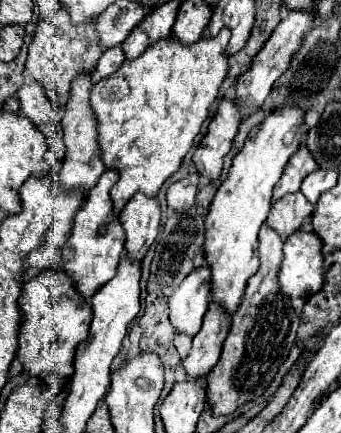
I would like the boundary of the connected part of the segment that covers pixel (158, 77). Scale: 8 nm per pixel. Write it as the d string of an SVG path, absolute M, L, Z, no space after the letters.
M223 27L217 37L203 37L193 45L183 45L175 37L155 41L137 59L127 59L113 75L101 79L91 89L93 113L97 113L97 129L103 147L103 161L107 169L119 171L119 181L111 189L115 211L119 213L135 193L157 195L165 179L179 167L183 157L193 147L195 137L201 133L203 121L211 113L211 105L219 97L219 87L229 71L229 57L225 53L231 39L231 29Z

